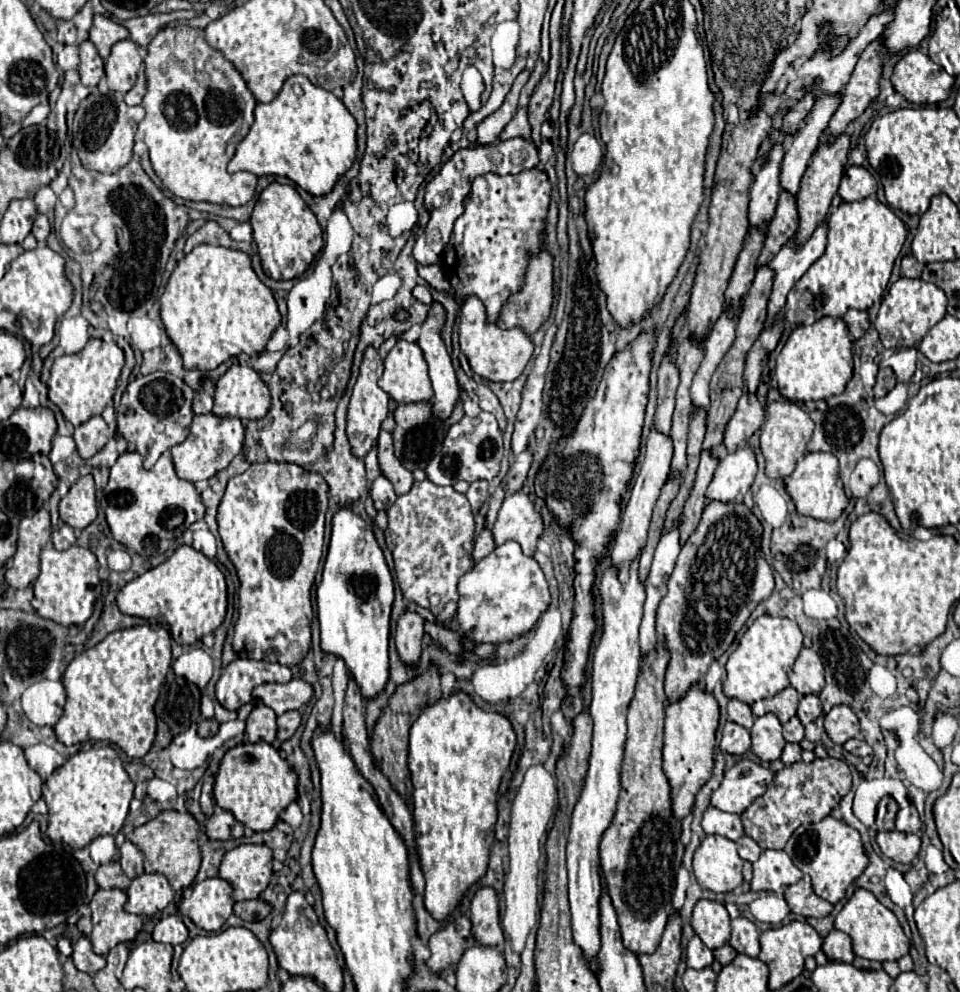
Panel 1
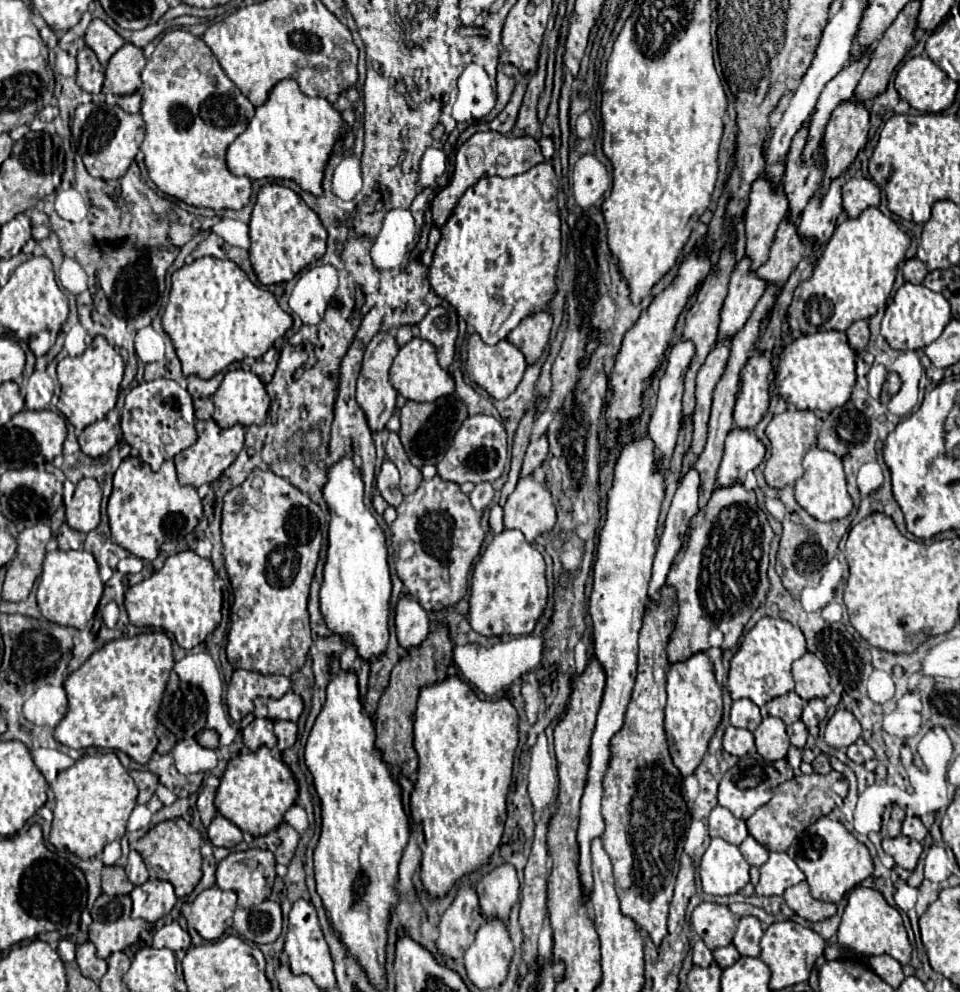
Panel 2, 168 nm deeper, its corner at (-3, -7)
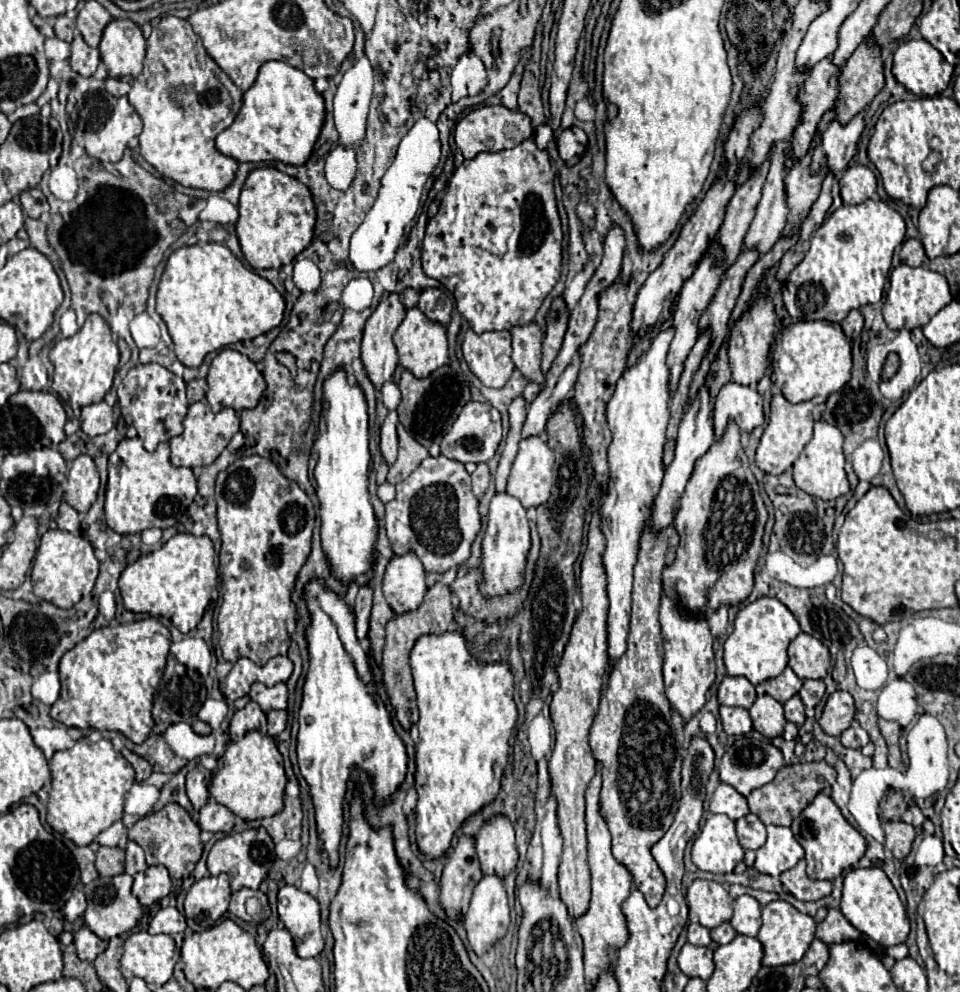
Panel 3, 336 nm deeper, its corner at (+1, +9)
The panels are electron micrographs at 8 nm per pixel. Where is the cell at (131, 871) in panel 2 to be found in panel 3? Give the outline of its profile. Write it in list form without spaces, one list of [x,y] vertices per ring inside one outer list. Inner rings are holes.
[[[128,840],[128,846],[126,846],[126,874],[134,876],[138,872],[144,872],[146,868],[148,868],[148,864],[144,860],[144,850],[134,840]]]

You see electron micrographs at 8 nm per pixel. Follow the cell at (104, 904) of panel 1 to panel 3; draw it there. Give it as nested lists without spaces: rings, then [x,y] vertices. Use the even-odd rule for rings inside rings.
[[[118,874],[118,876],[112,876],[112,878],[100,876],[100,878],[92,880],[90,884],[86,884],[88,908],[84,912],[84,922],[102,940],[110,940],[114,936],[130,932],[138,924],[138,920],[142,918],[144,908],[138,902],[138,898],[132,894],[132,880],[134,878],[128,876],[128,874]]]

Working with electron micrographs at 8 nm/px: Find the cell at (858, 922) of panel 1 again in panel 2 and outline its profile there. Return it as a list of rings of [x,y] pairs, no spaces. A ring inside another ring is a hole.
[[[856,886],[848,896],[848,906],[842,914],[842,922],[838,928],[838,944],[852,948],[854,952],[858,952],[866,958],[888,954],[894,960],[898,960],[900,964],[908,964],[910,954],[912,954],[912,946],[908,942],[900,912],[896,908],[888,906],[888,902],[884,900],[884,896],[878,890],[864,888],[864,886]]]

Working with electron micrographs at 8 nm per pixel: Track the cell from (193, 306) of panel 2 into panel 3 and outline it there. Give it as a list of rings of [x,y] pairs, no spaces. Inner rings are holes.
[[[208,242],[184,246],[170,254],[158,284],[156,312],[168,326],[168,332],[176,346],[174,352],[178,360],[186,366],[200,366],[208,352],[220,350],[234,342],[252,340],[276,328],[284,316],[284,298],[266,278],[248,270],[226,246],[218,242]]]

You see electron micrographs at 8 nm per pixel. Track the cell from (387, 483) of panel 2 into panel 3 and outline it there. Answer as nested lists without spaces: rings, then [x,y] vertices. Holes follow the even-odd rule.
[[[392,410],[392,412],[388,412],[388,416],[382,424],[382,434],[380,434],[380,450],[388,464],[392,464],[396,460],[396,452],[398,452],[396,424],[398,424],[398,412]]]

